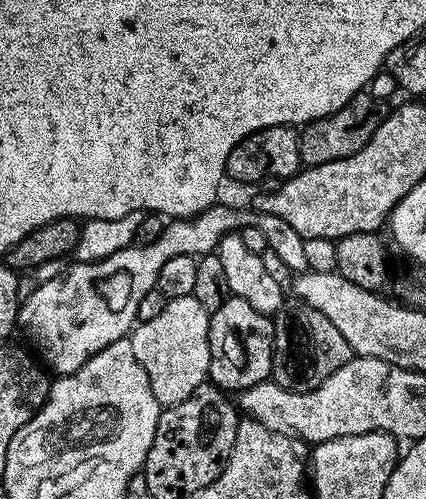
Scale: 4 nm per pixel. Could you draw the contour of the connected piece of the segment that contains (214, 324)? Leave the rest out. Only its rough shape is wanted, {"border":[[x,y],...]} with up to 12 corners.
{"border":[[226,295],[209,318],[208,379],[266,383],[273,320]]}

